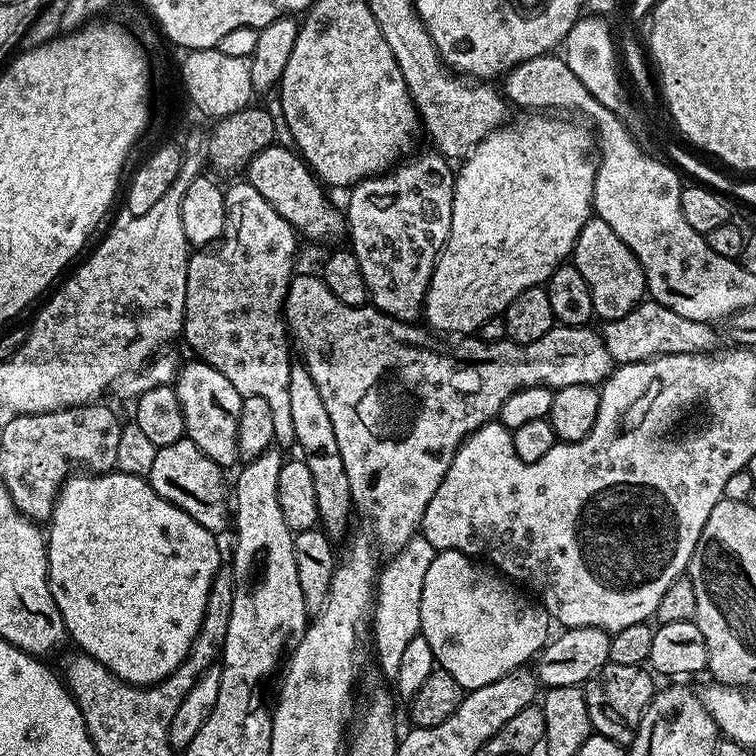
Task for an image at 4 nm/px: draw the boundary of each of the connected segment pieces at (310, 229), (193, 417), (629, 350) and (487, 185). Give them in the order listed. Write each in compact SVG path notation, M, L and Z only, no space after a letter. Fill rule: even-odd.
M273 142L268 148L262 149L248 164L246 182L290 222L301 237L308 240L336 240L346 232L346 216L328 201L325 185L321 183L315 172L304 162L299 152L284 148Z
M192 358L189 364L187 361L181 367L180 371L176 373L174 387L178 394L178 402L182 406L184 431L187 439L192 440L194 446L198 446L198 450L202 450L202 454L206 454L206 458L210 458L215 464L219 464L225 470L231 469L231 464L237 463L240 460L238 422L242 418L242 402L244 397L238 394L238 390L234 390L234 385L226 378L226 374L214 370L214 366L204 363L199 358Z
M645 299L626 318L609 320L603 325L602 335L606 350L617 365L633 364L643 360L652 360L655 356L666 354L698 354L699 352L715 352L716 344L715 327L694 322L690 318L682 318L682 314L674 314L666 306L656 300Z
M520 114L520 117L512 125L509 123L507 126L495 128L459 165L461 168L458 168L456 172L454 210L452 211L452 221L450 222L450 234L447 242L444 243L443 250L440 251L440 257L436 260L436 269L430 278L430 286L424 299L422 316L425 321L428 319L429 325L427 324L427 327L433 333L479 333L481 326L490 318L503 314L510 306L510 302L514 302L514 298L518 298L518 294L522 294L522 290L541 287L552 277L554 270L571 257L572 248L576 244L576 239L582 230L582 226L586 226L586 222L593 219L594 216L592 199L594 198L594 182L596 181L598 145L595 135L587 127L584 127L585 129L575 128L574 125L567 124L564 120L567 119L561 118L556 114Z

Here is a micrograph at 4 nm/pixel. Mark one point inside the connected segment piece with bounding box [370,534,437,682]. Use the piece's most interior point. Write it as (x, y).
(397, 615)

